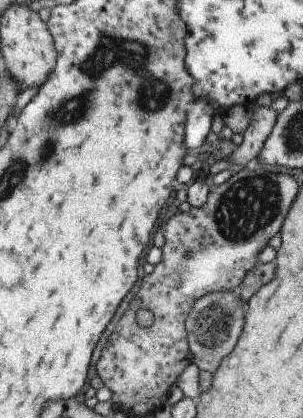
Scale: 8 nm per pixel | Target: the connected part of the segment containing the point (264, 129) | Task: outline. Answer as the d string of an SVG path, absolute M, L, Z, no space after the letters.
M261 107L252 113L252 119L247 130L242 134L244 137L243 143L238 146L237 150L233 152L226 160L231 159L234 164L246 166L249 162L257 162L258 154L261 152L263 145L271 134L273 127L278 119L278 112L272 107Z

